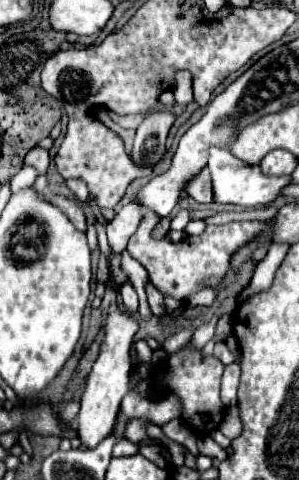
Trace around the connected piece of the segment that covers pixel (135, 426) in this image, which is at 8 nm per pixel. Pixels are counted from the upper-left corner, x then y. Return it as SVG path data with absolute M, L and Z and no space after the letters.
M130 420L128 426L126 426L126 432L124 432L124 438L126 438L126 440L132 440L132 442L142 442L142 440L146 440L144 424L146 424L146 420Z

